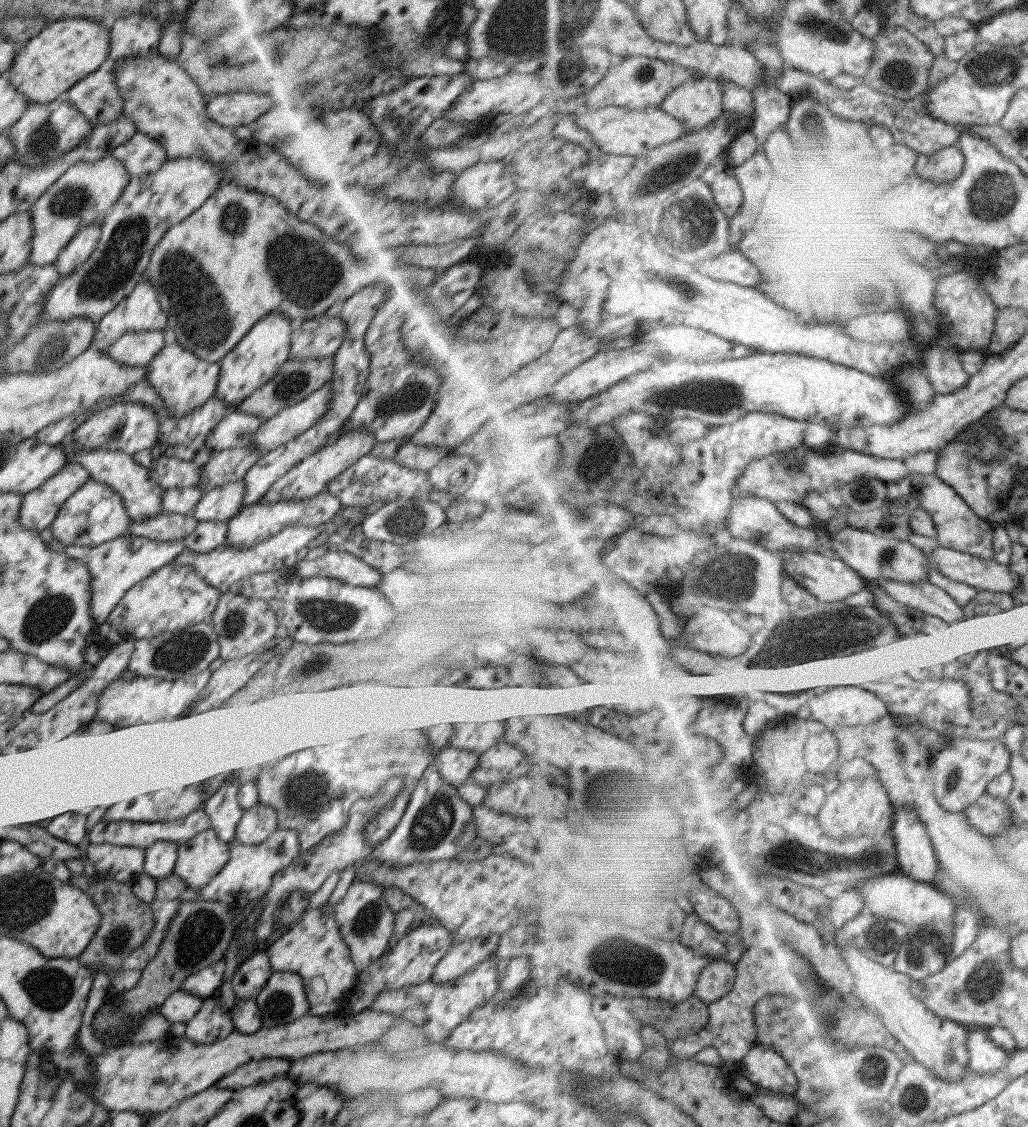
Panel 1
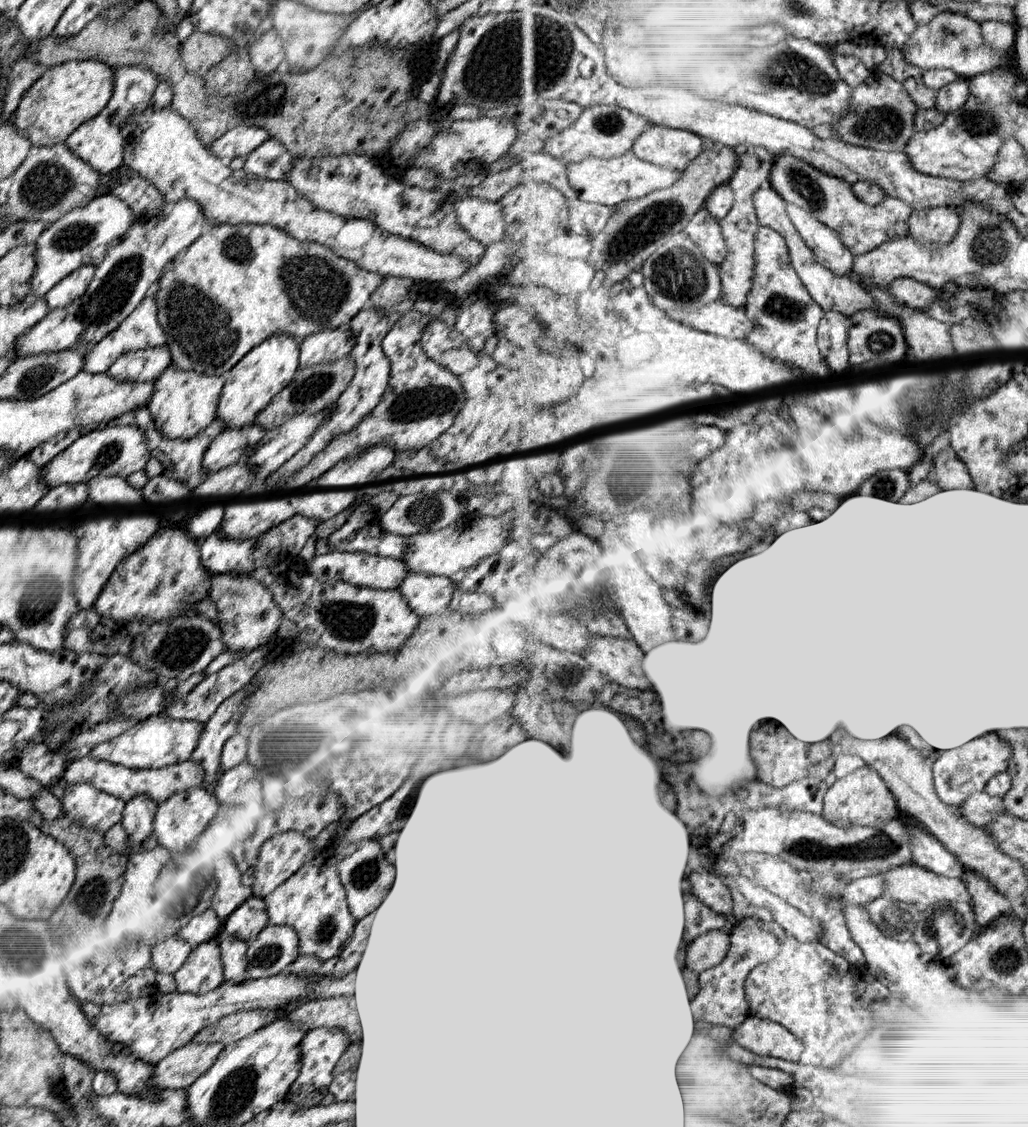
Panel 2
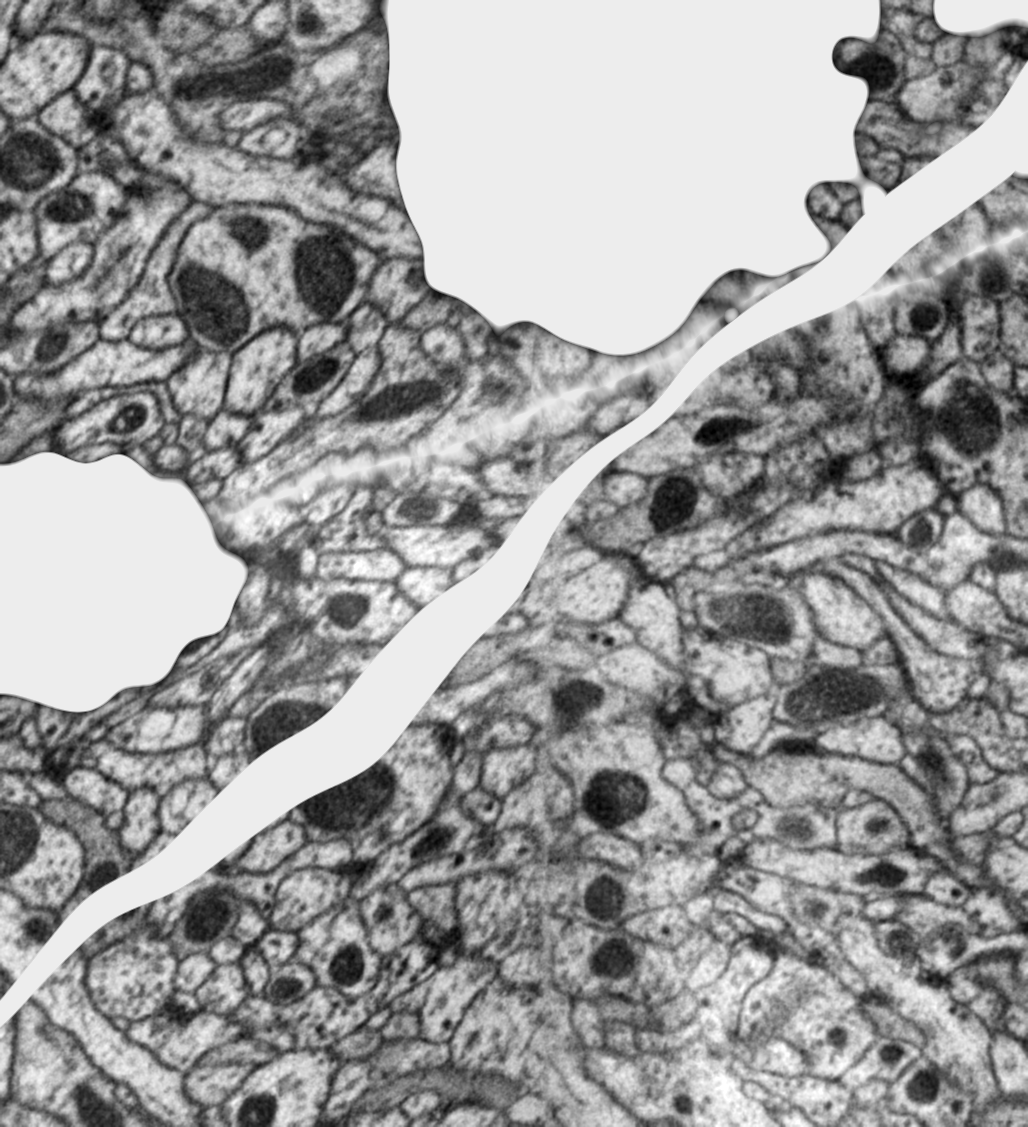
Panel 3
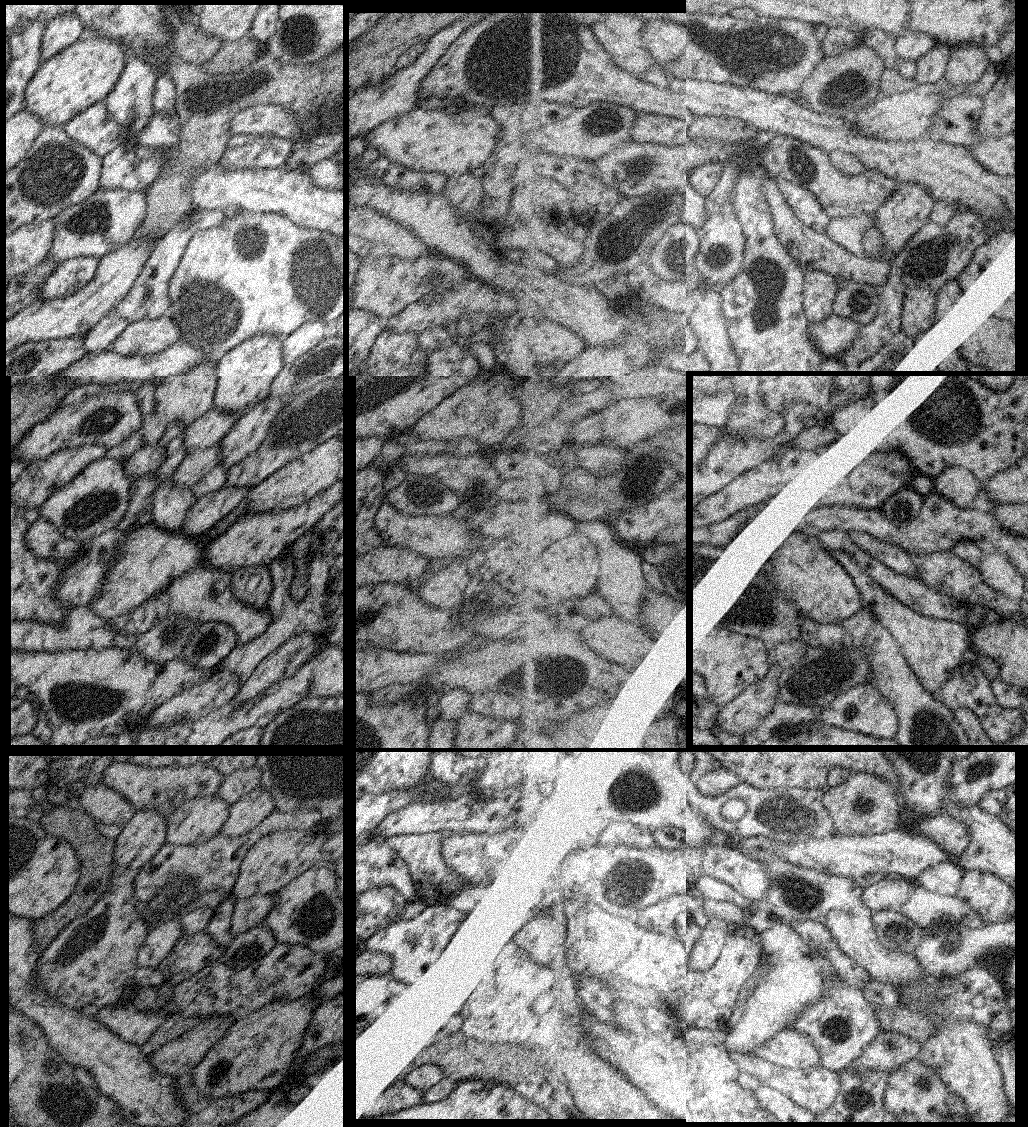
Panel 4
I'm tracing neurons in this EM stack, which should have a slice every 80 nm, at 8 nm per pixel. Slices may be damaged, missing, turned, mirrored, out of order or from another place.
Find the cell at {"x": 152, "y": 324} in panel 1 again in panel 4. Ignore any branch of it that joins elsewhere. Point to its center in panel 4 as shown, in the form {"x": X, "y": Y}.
{"x": 148, "y": 299}

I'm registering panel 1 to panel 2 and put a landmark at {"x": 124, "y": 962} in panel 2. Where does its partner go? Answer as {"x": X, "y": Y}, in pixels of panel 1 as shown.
{"x": 143, "y": 1009}

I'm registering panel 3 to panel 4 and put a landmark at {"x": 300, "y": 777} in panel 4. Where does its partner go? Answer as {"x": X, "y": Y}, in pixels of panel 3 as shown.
{"x": 331, "y": 811}

